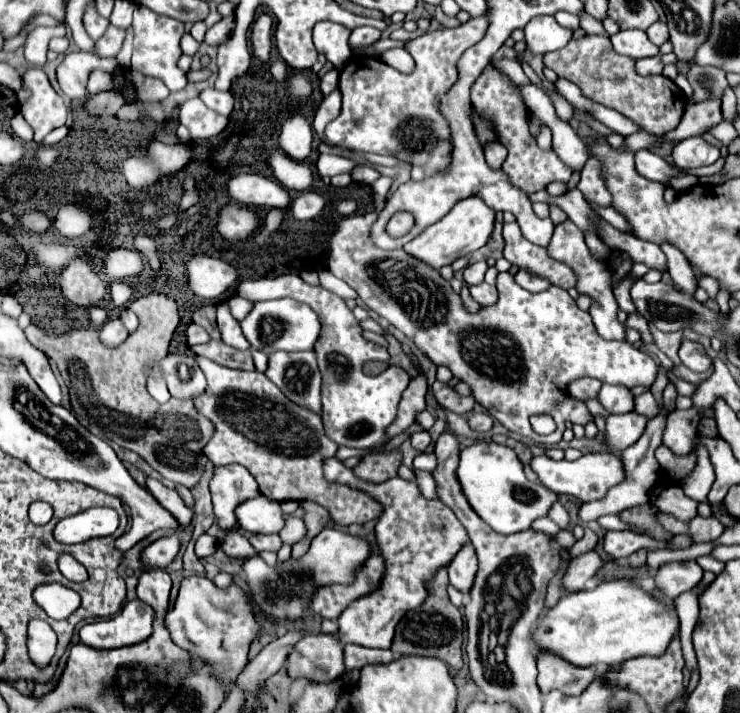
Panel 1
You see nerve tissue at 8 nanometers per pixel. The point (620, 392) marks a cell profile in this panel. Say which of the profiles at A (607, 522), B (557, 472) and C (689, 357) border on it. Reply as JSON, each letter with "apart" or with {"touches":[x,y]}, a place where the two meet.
{"A":"apart","B":"apart","C":"apart"}

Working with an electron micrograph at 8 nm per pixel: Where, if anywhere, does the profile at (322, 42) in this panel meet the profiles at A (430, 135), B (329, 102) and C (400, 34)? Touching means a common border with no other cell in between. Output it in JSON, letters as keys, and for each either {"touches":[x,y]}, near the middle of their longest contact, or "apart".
{"A":{"touches":[347,61]},"B":"apart","C":"apart"}

